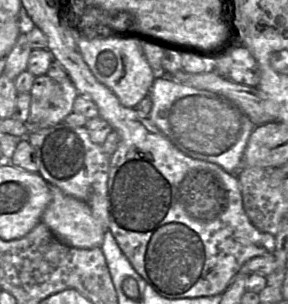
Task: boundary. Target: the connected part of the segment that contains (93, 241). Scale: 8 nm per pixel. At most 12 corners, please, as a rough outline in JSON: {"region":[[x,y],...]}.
{"region":[[50,186],[41,216],[63,244],[100,248],[105,230],[83,201]]}

